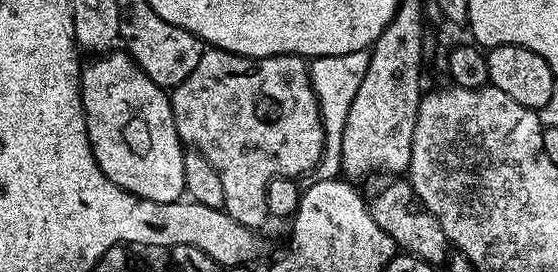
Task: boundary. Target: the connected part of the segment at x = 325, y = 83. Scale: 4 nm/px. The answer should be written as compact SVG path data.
M369 51L352 54L332 54L315 56L309 61L310 88L318 100L318 109L322 115L322 125L326 135L326 145L322 148L322 157L315 162L312 173L314 180L332 180L342 176L342 135L348 122L348 109L356 99L356 90L364 82L364 74L370 61Z

